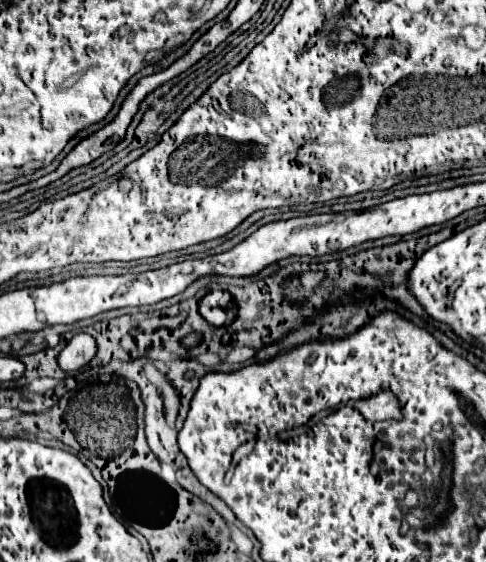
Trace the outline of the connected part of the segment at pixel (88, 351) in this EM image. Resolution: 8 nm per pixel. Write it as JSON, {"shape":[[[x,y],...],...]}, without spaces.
{"shape":[[[77,333],[59,353],[57,363],[65,373],[79,371],[97,355],[97,341],[89,333]]]}

